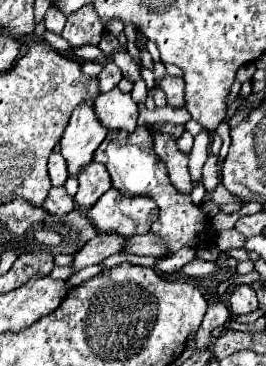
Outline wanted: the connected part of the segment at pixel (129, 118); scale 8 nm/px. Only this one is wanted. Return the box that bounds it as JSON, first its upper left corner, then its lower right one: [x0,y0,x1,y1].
[93,88,137,130]

